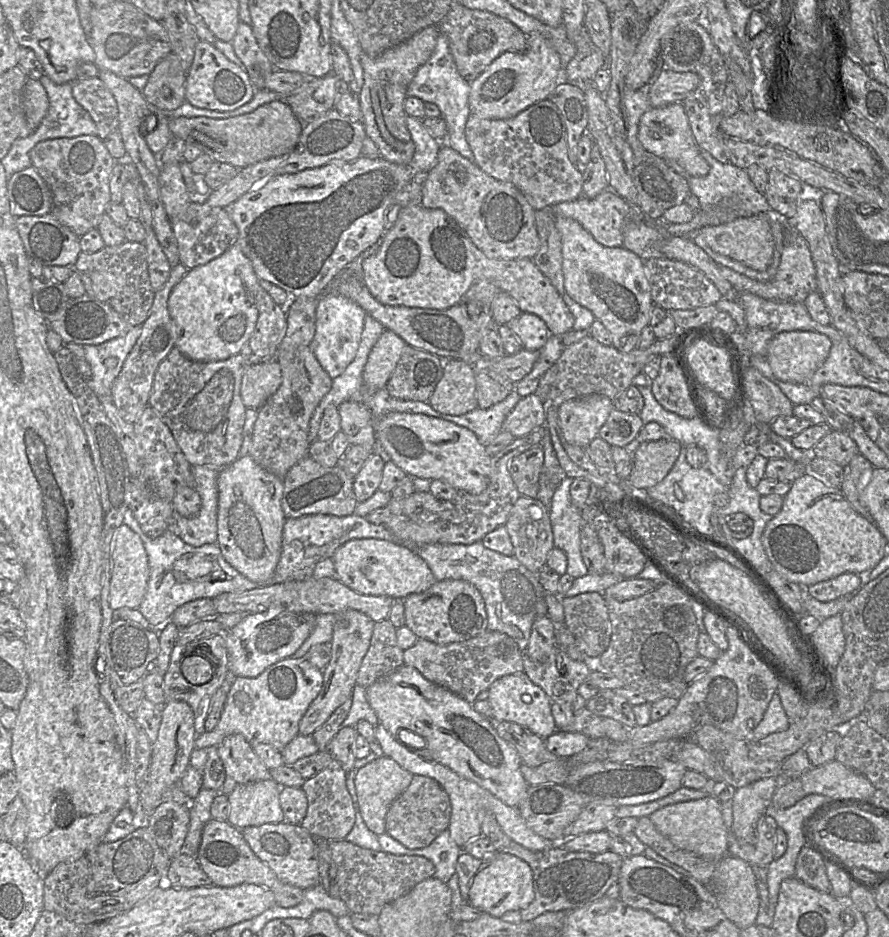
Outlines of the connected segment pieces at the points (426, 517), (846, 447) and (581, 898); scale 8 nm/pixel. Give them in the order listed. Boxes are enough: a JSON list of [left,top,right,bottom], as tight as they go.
[[384,425,546,546],[812,430,859,467],[481,811,623,921]]

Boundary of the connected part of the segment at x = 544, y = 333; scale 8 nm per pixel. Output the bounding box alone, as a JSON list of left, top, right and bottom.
[506,312,549,351]

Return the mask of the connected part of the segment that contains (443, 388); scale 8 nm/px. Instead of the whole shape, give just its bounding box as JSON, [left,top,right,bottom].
[429,359,478,416]

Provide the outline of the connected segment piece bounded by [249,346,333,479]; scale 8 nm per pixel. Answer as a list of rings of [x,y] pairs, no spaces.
[[[309,346],[278,351],[275,359],[281,368],[282,383],[257,410],[249,455],[260,467],[284,479],[296,463],[308,456],[309,423],[316,407],[330,391],[333,379],[322,368]]]

